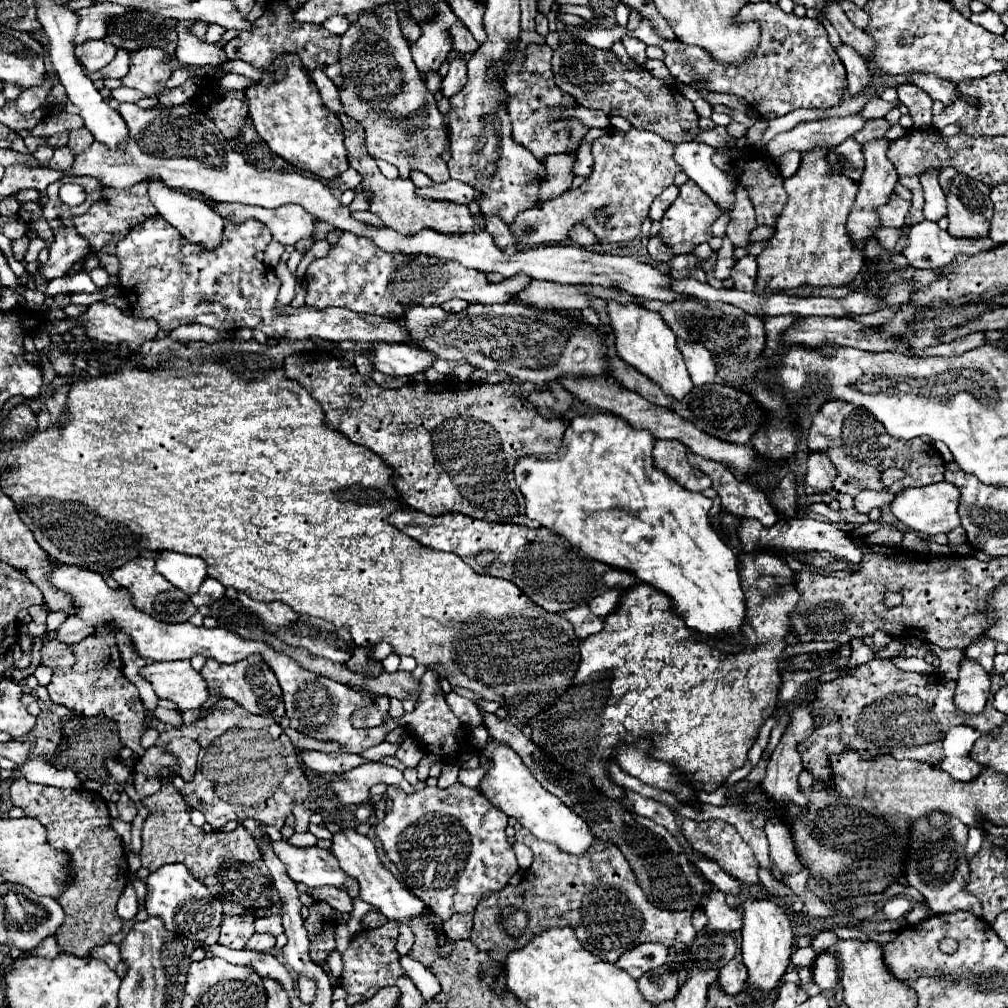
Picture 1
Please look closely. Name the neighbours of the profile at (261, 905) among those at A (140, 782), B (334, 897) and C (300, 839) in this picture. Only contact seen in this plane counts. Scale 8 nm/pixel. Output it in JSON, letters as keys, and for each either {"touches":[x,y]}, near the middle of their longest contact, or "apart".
{"A":{"touches":[154,792]},"B":"apart","C":"apart"}

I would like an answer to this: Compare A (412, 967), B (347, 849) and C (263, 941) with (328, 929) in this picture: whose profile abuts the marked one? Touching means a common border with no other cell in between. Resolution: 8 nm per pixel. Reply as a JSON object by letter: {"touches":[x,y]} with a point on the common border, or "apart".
{"A":"apart","B":"apart","C":"apart"}

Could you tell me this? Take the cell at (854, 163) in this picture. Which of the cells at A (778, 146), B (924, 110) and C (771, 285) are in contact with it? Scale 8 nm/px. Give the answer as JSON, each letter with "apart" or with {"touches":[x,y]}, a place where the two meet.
{"A":{"touches":[842,142]},"B":"apart","C":{"touches":[847,177]}}

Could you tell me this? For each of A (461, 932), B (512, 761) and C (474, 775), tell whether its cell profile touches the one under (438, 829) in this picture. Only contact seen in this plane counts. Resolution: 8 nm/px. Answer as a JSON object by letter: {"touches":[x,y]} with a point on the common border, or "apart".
{"A":{"touches":[457,913]},"B":{"touches":[491,802]},"C":{"touches":[466,785]}}

